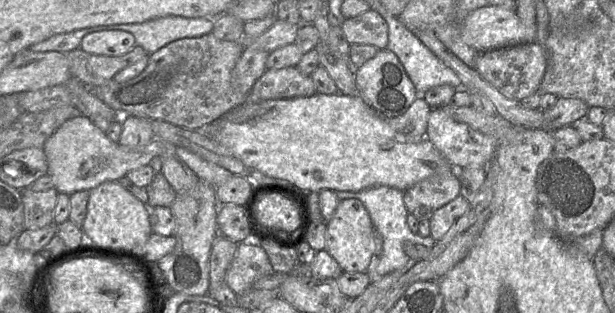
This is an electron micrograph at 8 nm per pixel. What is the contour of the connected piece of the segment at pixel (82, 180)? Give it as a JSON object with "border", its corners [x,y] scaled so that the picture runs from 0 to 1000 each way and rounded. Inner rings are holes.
{"border":[[[135,367],[104,390],[75,450],[70,479],[78,524],[76,556],[85,565],[94,617],[115,623],[128,610],[146,610],[176,578],[190,578],[260,498],[263,450],[247,447],[231,473],[207,473],[184,454],[172,422],[153,399],[146,377]]]}

